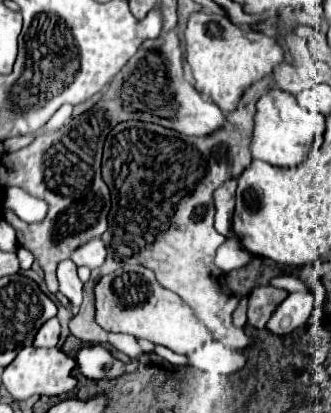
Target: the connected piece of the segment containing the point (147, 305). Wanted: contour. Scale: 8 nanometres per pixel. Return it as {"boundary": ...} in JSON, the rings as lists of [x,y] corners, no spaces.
{"boundary":[[[124,266],[96,284],[96,322],[108,332],[150,340],[184,356],[212,340],[210,330],[196,318],[194,310],[178,294],[160,286],[154,272],[142,266]]]}

